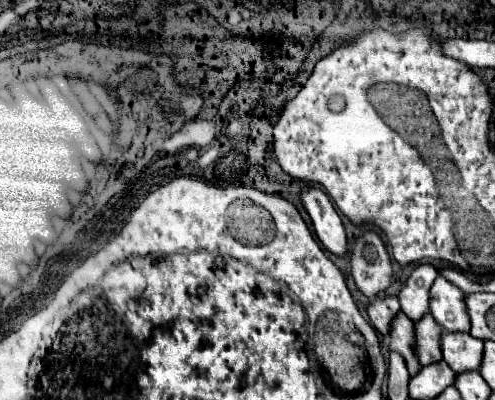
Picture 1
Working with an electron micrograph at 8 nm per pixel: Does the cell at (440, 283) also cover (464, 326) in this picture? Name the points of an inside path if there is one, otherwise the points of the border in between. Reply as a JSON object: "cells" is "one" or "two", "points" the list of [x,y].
{"cells":"one","points":[[452,300]]}

